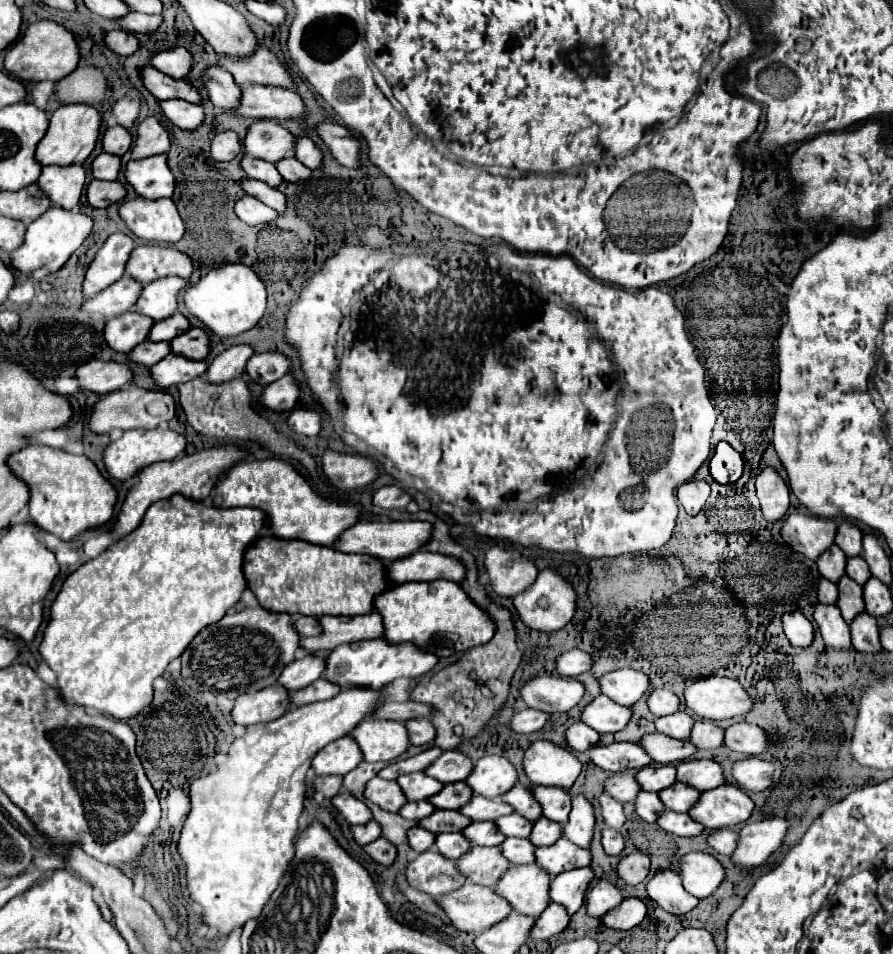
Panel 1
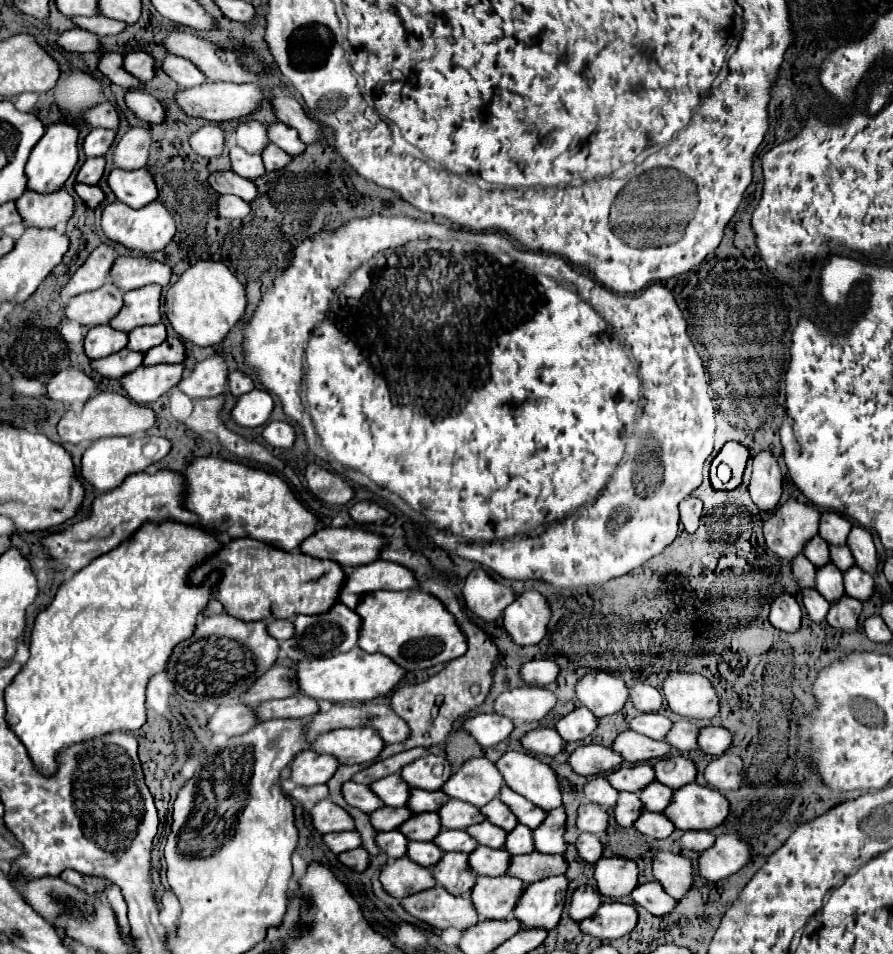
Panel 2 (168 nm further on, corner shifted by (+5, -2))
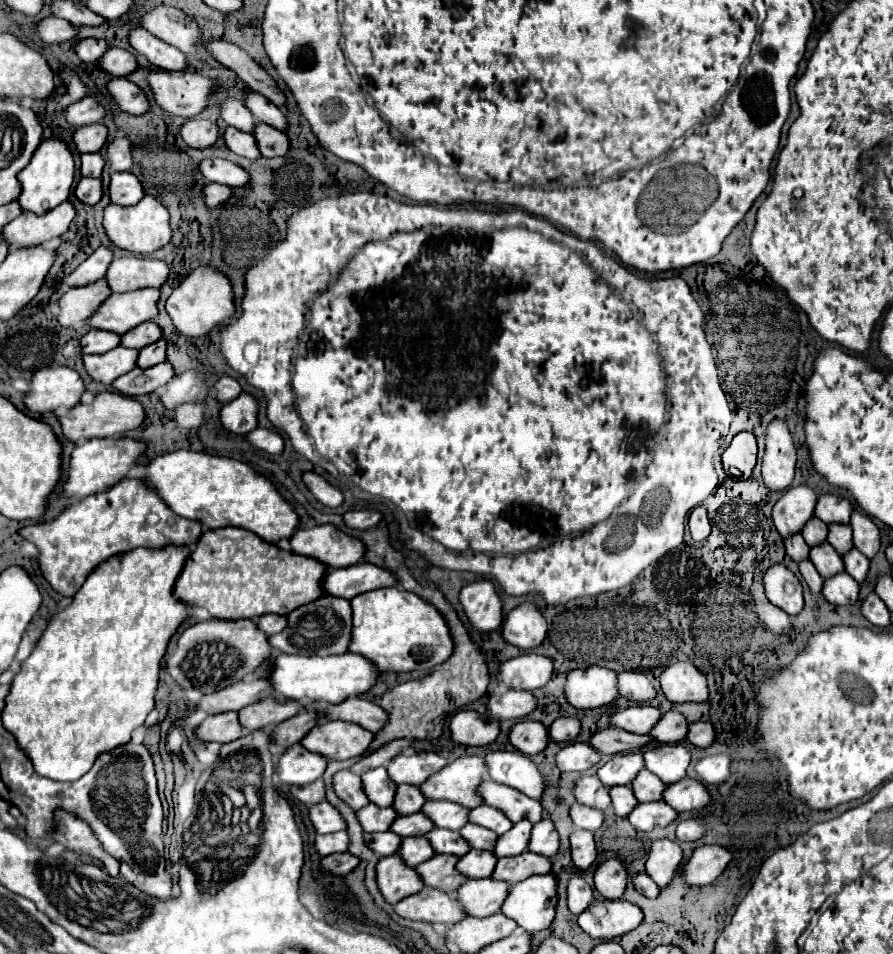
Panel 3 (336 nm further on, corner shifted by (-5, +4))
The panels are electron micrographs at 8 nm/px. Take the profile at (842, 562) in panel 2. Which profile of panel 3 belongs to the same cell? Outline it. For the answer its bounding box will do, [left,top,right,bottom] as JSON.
[828,524,852,554]

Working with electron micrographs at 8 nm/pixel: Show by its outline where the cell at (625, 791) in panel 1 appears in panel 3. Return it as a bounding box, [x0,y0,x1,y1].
[574,776,610,810]

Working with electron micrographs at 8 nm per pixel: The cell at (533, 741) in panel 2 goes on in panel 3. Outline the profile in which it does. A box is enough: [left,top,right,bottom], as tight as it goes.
[508,720,548,756]

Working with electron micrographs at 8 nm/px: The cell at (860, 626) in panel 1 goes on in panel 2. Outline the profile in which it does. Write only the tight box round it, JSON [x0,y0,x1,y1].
[826,596,862,632]

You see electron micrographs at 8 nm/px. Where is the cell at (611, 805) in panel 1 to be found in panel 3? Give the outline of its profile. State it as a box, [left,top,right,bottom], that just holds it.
[570,804,604,832]

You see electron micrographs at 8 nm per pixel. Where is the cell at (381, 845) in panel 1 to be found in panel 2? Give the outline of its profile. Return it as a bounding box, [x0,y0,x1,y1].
[338,846,370,872]

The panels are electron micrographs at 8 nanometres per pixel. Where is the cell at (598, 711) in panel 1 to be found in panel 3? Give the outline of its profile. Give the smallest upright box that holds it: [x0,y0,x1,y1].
[548,716,580,744]

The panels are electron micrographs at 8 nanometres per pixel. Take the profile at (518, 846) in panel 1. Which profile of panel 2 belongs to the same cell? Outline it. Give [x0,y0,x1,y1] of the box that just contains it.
[470,846,512,876]

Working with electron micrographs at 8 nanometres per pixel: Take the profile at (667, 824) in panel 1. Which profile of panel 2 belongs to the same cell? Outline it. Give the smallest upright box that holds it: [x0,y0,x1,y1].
[634,810,676,838]

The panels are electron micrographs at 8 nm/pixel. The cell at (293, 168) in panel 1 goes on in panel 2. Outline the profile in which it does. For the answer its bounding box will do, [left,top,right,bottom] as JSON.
[262,144,292,172]

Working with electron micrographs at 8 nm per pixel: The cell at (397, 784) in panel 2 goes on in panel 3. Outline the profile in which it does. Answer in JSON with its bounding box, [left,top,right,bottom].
[362,768,396,808]

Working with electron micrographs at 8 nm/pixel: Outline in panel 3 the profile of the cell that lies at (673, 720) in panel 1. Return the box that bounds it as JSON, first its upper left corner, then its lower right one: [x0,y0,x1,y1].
[608,704,662,734]

